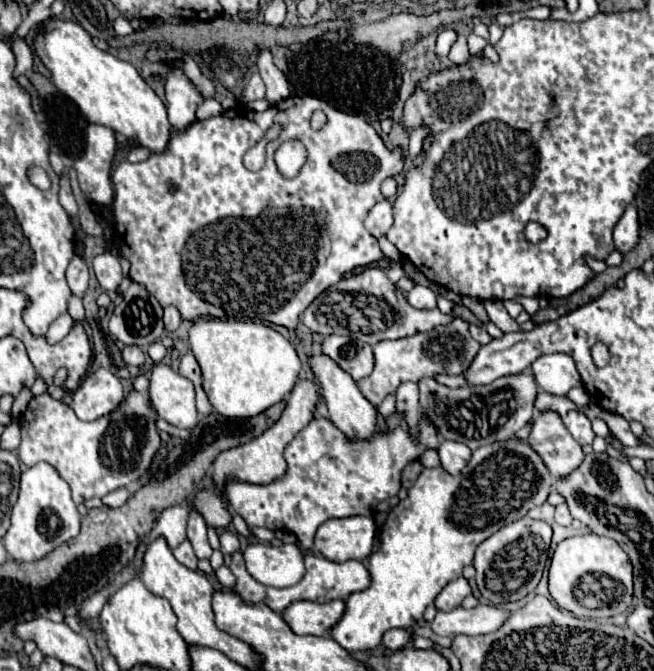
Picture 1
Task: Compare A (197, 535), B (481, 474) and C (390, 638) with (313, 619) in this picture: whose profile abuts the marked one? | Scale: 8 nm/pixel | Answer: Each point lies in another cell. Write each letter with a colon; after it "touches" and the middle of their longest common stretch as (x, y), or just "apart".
A: apart
B: touches (338, 619)
C: apart

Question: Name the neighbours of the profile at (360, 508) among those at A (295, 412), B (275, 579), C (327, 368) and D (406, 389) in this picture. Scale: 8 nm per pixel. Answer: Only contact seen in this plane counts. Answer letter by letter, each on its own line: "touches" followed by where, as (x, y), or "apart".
A: touches (283, 457)
B: touches (300, 547)
C: touches (346, 435)
D: touches (408, 424)

